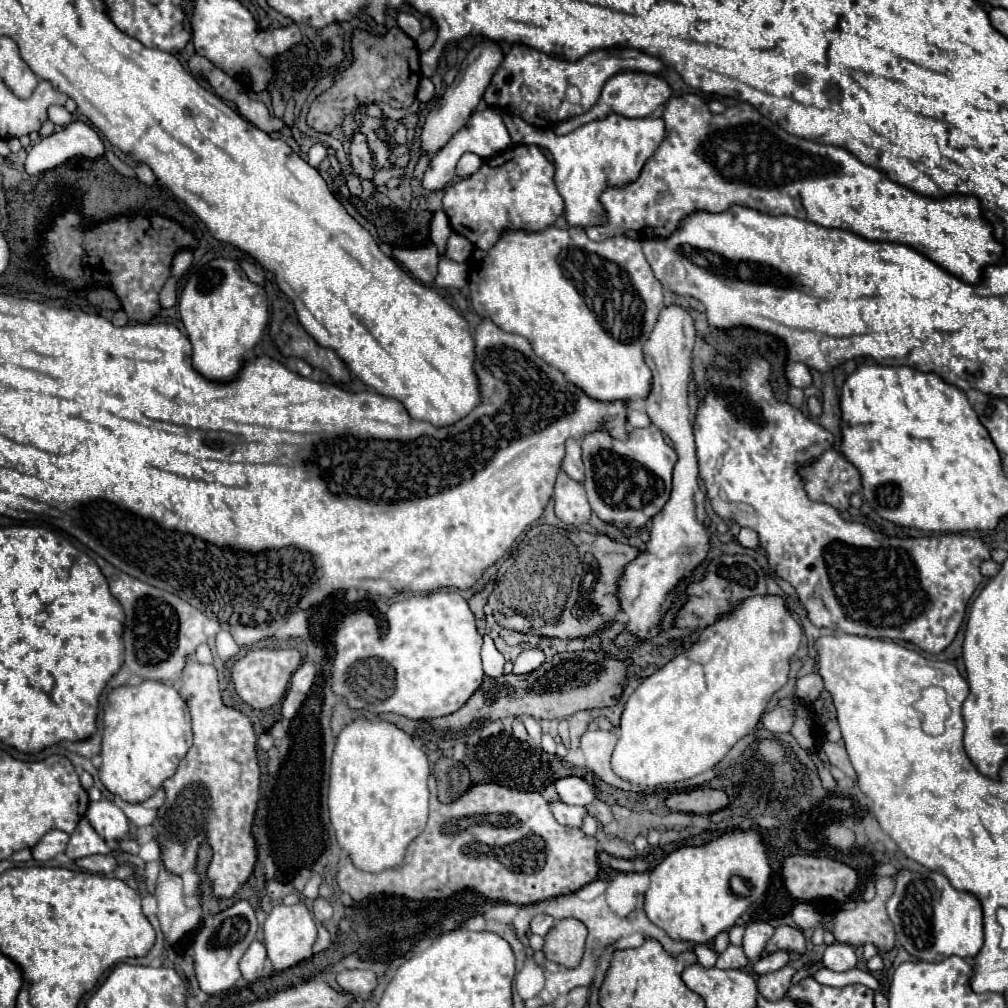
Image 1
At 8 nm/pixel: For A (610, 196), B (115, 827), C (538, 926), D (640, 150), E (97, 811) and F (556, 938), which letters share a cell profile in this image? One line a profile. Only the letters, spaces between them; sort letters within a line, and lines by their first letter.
A
B E
C
D
F

